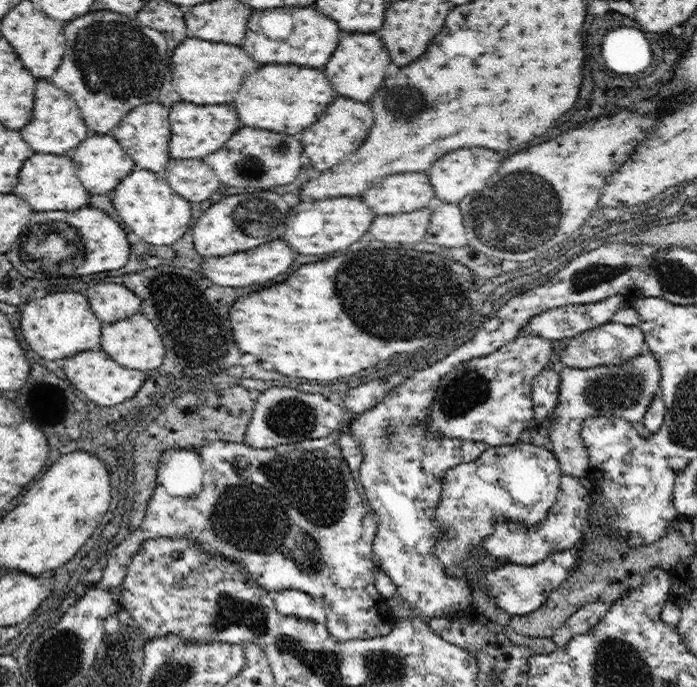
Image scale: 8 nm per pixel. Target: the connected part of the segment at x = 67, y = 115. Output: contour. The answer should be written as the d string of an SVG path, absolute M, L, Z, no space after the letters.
M37 79L35 100L32 122L28 122L28 126L20 130L22 138L30 144L32 150L46 152L46 154L66 154L68 150L76 148L88 136L86 132L90 130L86 130L76 102L66 94L66 91L56 88L52 81Z

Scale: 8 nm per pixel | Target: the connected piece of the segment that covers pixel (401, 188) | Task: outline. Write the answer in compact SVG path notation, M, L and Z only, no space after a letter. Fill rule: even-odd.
M426 172L394 173L374 182L360 198L374 210L374 214L393 215L428 207L435 197Z

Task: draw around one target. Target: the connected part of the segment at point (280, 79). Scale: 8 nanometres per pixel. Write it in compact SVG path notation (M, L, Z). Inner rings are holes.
M266 64L252 72L234 98L240 120L246 126L296 134L312 126L320 114L334 102L334 88L322 70L308 66L276 66Z

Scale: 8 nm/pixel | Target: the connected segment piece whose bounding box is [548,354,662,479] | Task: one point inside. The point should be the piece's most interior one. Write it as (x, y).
(626, 390)

